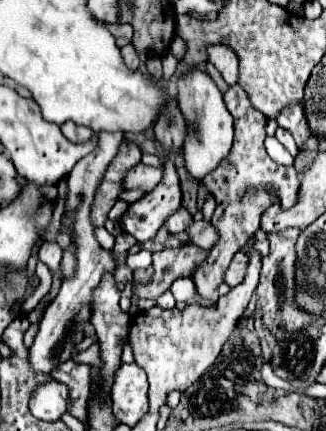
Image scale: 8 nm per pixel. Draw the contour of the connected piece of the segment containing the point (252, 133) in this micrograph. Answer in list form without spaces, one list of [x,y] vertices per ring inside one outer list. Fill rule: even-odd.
[[[230,85],[228,91],[224,93],[224,103],[234,117],[234,145],[232,145],[230,155],[218,165],[218,169],[212,175],[206,175],[202,179],[202,183],[210,189],[210,193],[216,199],[216,211],[212,217],[212,225],[218,231],[218,241],[208,251],[206,259],[200,263],[200,267],[194,271],[194,277],[192,277],[196,291],[202,295],[202,299],[210,303],[218,301],[216,289],[222,283],[224,271],[230,259],[234,257],[234,253],[240,251],[260,227],[260,215],[274,203],[274,199],[278,199],[284,209],[292,207],[296,203],[296,195],[300,187],[296,169],[292,165],[284,167],[284,165],[274,163],[268,157],[264,149],[266,117],[258,109],[252,107],[244,89],[240,85]]]

